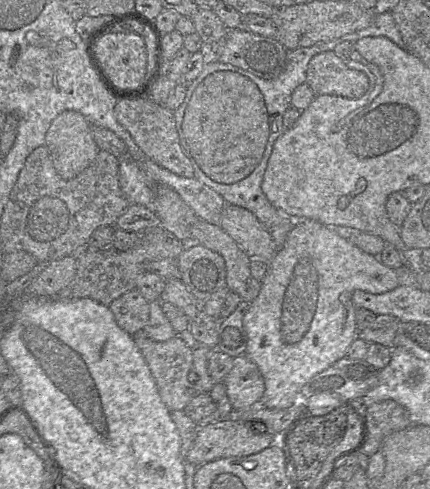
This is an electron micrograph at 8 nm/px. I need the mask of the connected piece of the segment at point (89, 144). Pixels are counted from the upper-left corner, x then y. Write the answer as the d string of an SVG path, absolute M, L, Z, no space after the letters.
M65 110L52 122L46 134L53 165L57 173L71 180L95 160L100 151L92 135L93 126L79 112Z

